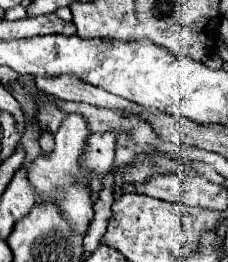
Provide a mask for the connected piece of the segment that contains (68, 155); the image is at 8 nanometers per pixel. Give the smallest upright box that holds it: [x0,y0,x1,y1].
[28,113,94,233]

